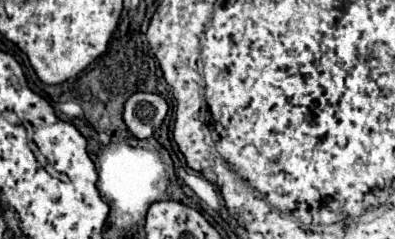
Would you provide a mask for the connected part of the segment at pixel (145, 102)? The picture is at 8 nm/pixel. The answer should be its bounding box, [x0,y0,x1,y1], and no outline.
[124,93,168,137]

